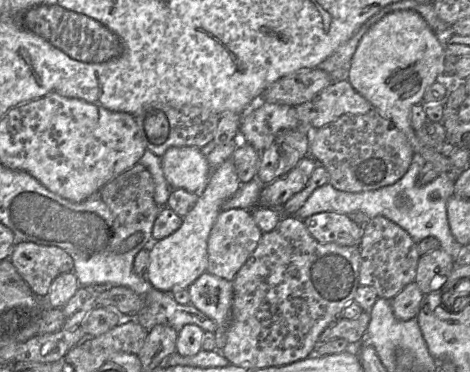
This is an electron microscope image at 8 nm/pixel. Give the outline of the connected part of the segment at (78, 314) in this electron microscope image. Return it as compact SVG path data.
M111 285L80 287L69 302L61 308L65 322L62 329L74 330L81 326L82 320L96 308L96 299Z

